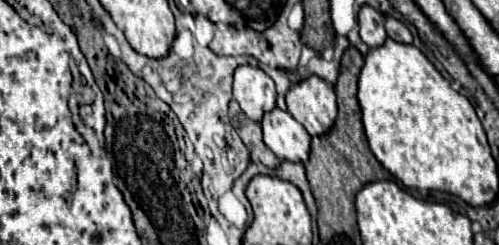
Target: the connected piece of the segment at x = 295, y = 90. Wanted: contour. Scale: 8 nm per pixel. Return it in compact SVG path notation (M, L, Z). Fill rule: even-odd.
M318 75L294 83L286 93L286 105L288 113L302 123L310 135L326 133L336 119L334 87Z

